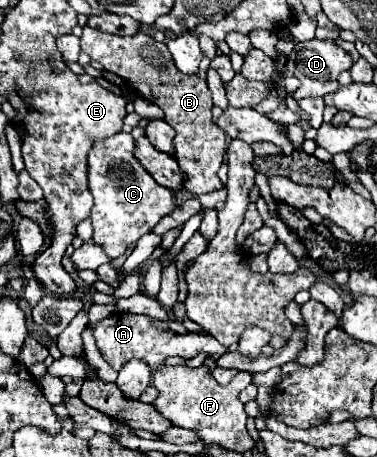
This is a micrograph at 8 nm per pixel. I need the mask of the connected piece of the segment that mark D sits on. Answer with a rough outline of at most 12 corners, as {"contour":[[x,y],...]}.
{"contour":[[334,40],[296,42],[286,72],[294,98],[336,92],[352,56]]}

